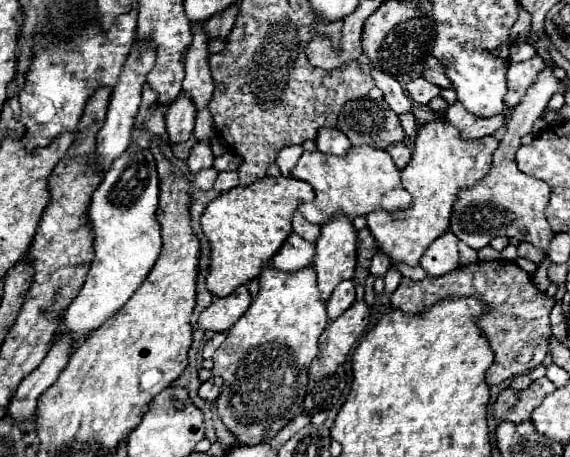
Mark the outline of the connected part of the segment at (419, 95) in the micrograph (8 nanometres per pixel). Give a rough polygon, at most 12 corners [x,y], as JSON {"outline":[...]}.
{"outline":[[424,78],[410,80],[406,90],[418,104],[428,104],[440,96],[436,84]]}

